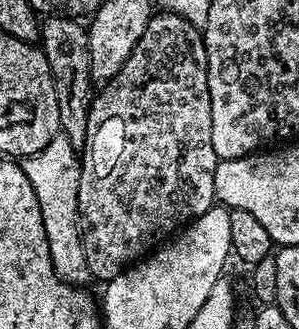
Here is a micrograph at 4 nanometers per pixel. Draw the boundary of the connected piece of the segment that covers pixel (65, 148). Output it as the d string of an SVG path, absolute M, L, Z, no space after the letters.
M56 135L44 149L27 156L22 166L42 209L42 225L46 229L46 241L50 245L51 263L60 279L77 285L87 284L91 275L82 248L79 215L77 213L80 164L77 148L70 145L65 135Z

